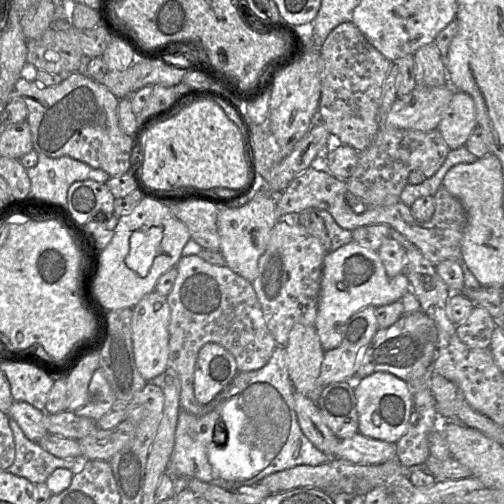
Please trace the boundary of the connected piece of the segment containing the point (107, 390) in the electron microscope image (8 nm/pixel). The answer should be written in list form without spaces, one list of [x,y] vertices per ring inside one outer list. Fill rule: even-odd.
[[[98,368],[89,382],[87,403],[76,409],[74,414],[97,421],[111,409],[115,401],[116,398],[103,371]]]

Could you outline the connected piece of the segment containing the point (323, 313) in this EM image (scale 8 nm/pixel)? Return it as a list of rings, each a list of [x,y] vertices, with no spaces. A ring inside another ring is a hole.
[[[352,241],[334,252],[327,252],[323,262],[322,279],[318,300],[317,316],[314,328],[324,351],[337,348],[343,339],[343,326],[349,318],[365,307],[379,307],[400,301],[410,291],[408,279],[399,274],[393,278],[387,276],[377,251],[369,250]]]

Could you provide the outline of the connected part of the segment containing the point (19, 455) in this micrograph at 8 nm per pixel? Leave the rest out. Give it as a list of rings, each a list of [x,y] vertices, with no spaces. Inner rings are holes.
[[[9,417],[9,427],[15,443],[15,459],[6,470],[26,478],[33,484],[44,483],[57,468],[72,469],[76,457],[58,458],[41,448],[38,442],[30,441],[17,422]]]

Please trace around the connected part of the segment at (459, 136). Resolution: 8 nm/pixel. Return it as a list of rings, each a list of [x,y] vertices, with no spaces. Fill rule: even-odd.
[[[455,91],[438,126],[438,131],[449,150],[465,146],[477,126],[473,98],[467,93]]]

